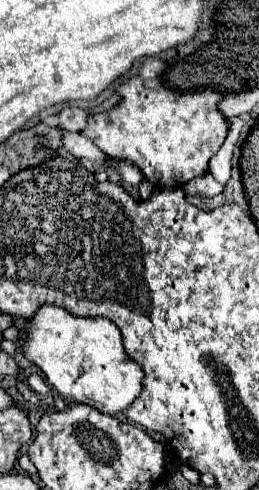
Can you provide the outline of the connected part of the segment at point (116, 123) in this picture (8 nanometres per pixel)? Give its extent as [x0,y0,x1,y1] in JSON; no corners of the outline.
[80,76,228,188]

